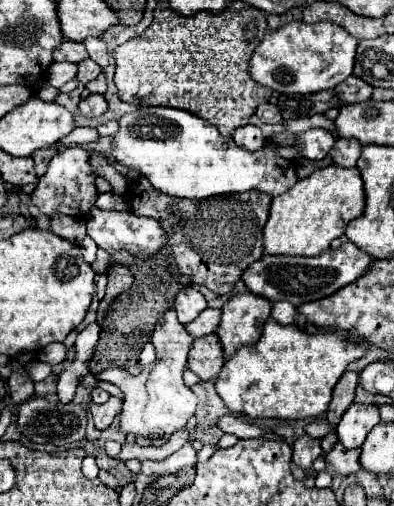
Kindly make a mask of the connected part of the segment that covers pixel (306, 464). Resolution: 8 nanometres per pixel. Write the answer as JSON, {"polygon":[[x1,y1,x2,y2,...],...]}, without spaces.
{"polygon":[[310,435,298,437,298,439,294,441,294,445,292,445,292,451,294,451,294,453,292,453,294,465,298,465,298,467,304,469,304,471,308,471,308,469,312,467,314,459,320,457,320,453,322,453,318,439,312,439]]}

